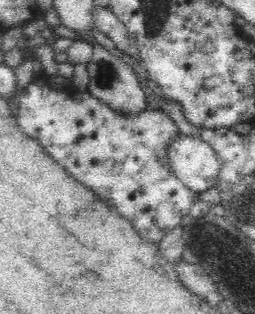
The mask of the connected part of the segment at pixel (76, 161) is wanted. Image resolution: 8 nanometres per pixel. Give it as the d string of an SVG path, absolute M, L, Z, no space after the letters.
M35 75L33 80L19 92L18 96L19 107L17 112L17 122L19 126L23 128L25 134L29 134L31 138L37 138L39 143L45 150L46 154L49 154L52 159L57 162L63 169L65 169L71 177L77 182L81 182L84 186L90 188L90 190L107 206L111 209L115 209L118 213L126 218L134 227L135 230L149 242L158 243L165 234L167 234L172 228L182 225L185 218L188 218L190 208L193 203L198 202L199 193L193 193L189 188L185 187L180 180L172 173L168 158L168 147L172 144L172 141L178 136L177 126L174 124L173 119L163 110L153 109L153 107L147 106L145 110L141 112L135 112L135 114L122 114L122 112L115 112L111 110L106 104L103 104L98 98L95 98L89 91L86 93L77 92L77 98L69 92L65 91L65 86L54 86L47 83L43 77Z

